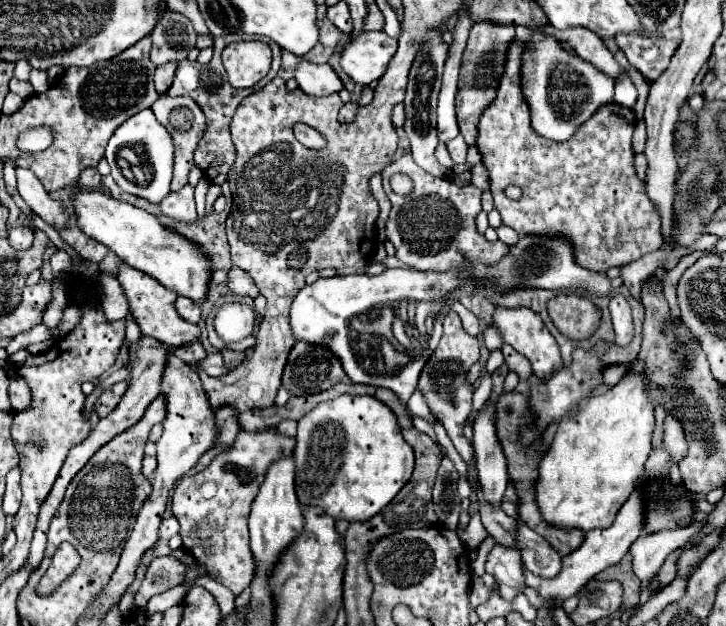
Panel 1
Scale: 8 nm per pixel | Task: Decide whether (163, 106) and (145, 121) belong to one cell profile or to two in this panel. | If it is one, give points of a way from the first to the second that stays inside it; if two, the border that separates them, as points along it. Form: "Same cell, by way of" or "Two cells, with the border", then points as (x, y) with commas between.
Two cells, with the border (151, 108), (155, 117), (161, 122), (163, 127), (166, 127), (174, 141), (174, 171), (170, 190)

